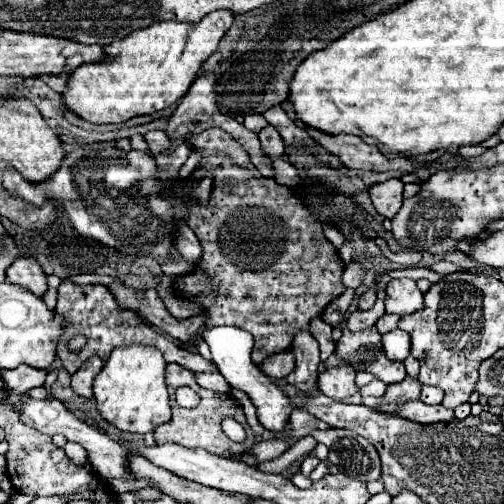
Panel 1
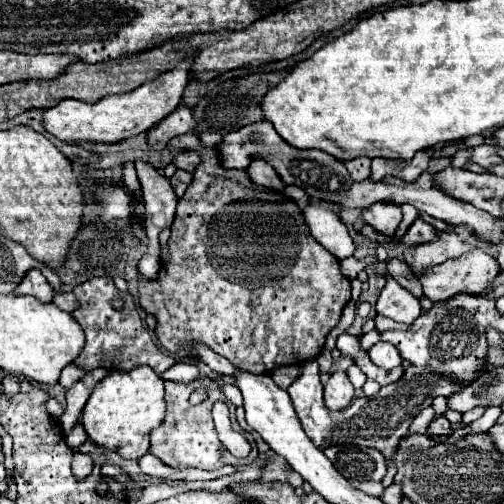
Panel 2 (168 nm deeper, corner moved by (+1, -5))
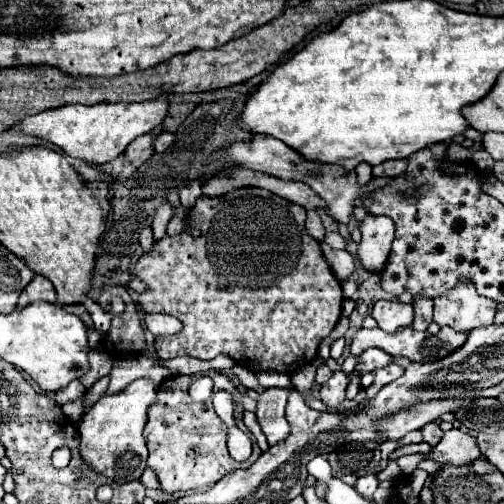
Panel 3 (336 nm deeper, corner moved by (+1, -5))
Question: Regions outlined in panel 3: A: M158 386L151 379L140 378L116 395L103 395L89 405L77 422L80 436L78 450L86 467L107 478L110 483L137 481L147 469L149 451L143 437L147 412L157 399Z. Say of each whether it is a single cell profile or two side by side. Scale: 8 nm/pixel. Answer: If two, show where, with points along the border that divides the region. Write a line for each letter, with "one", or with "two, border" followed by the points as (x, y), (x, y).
A: one

